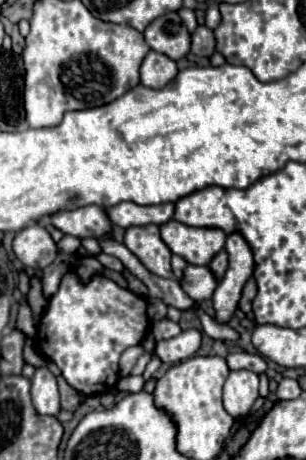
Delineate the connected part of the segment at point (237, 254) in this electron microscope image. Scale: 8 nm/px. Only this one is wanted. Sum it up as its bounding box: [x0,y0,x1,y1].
[211,231,253,325]

